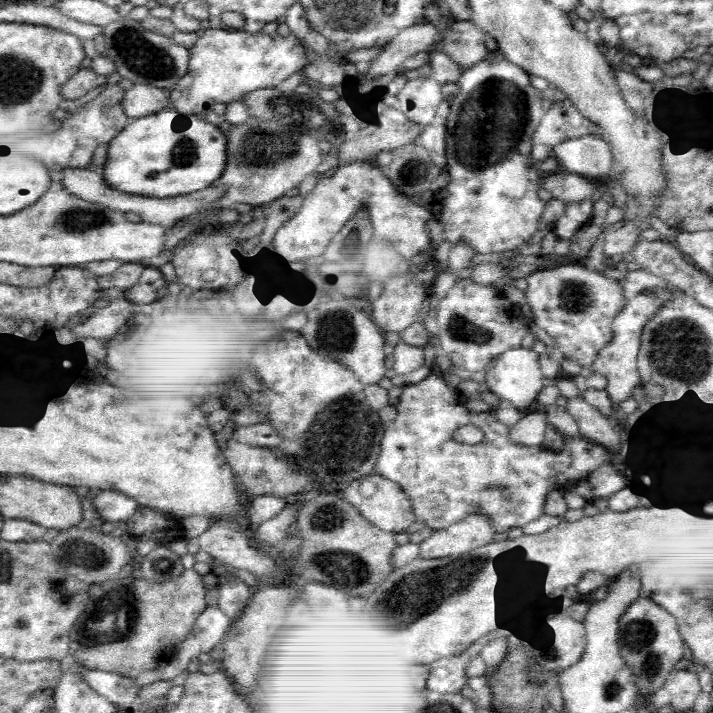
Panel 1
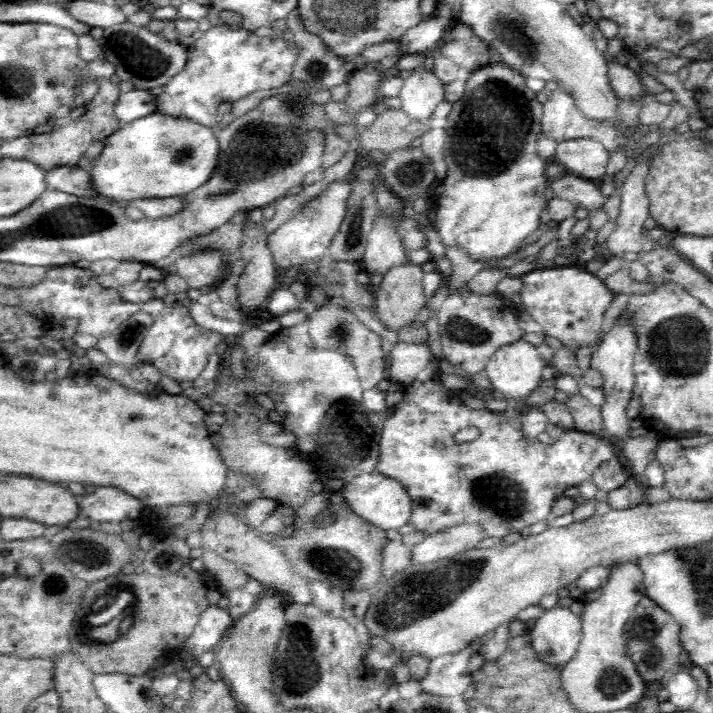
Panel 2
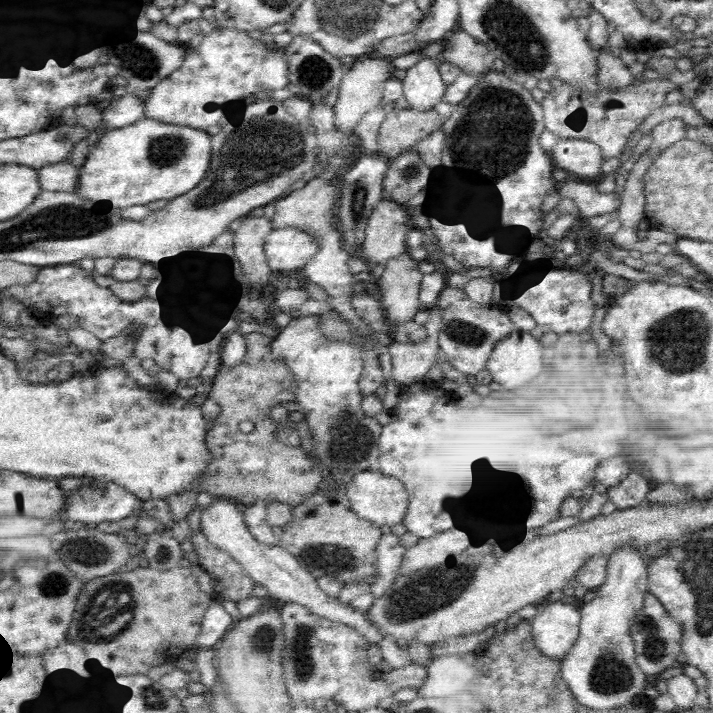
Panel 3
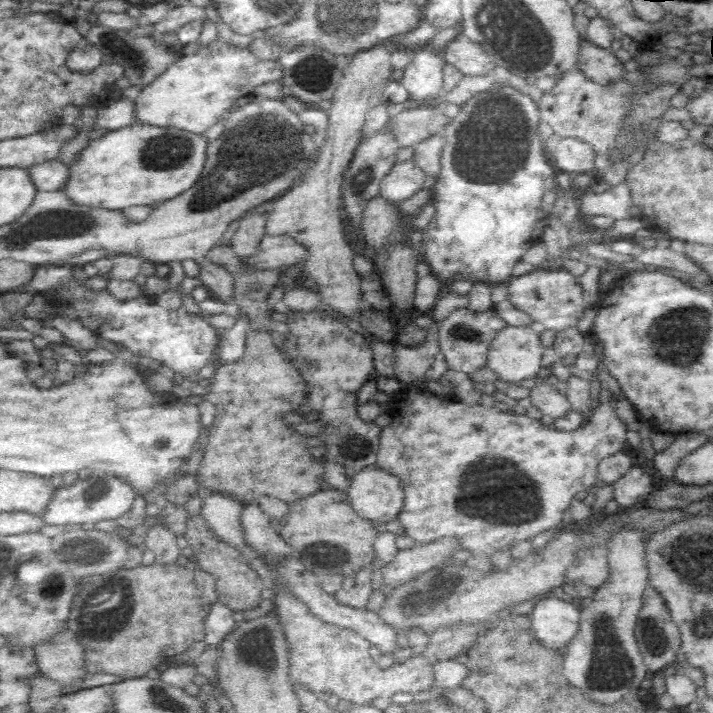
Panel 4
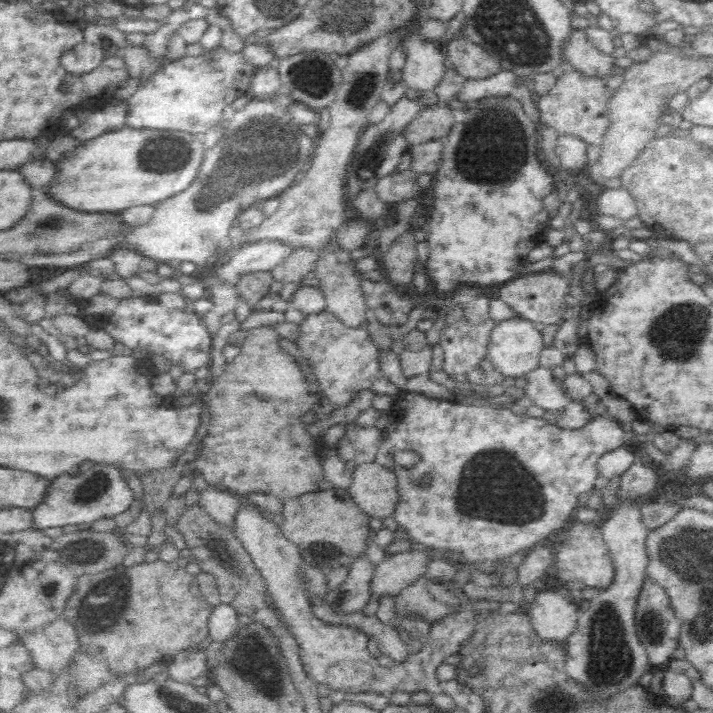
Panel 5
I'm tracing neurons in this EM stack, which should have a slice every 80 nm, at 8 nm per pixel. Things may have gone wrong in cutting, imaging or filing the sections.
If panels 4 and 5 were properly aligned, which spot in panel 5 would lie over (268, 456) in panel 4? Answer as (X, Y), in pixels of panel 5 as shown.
(268, 456)

